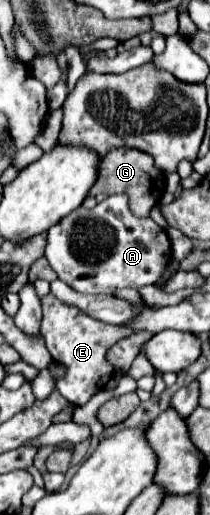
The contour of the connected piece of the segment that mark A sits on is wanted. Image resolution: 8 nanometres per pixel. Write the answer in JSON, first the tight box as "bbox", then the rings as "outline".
{"bbox":[46,195,172,295],"outline":[[[110,195],[94,209],[78,207],[60,223],[48,229],[46,259],[58,273],[58,279],[68,283],[78,293],[112,295],[124,287],[154,285],[172,259],[168,233],[150,217],[140,219],[128,207],[128,195]]]}

